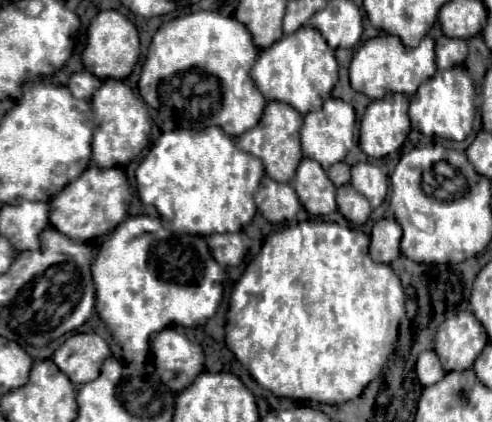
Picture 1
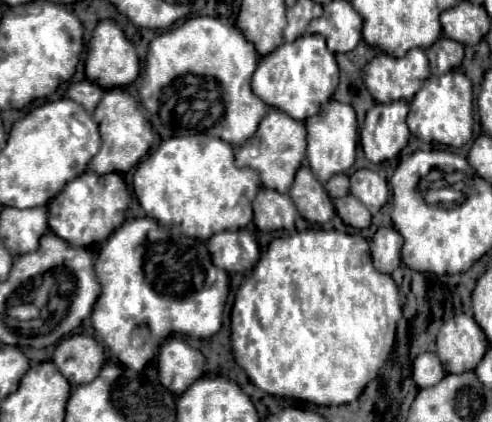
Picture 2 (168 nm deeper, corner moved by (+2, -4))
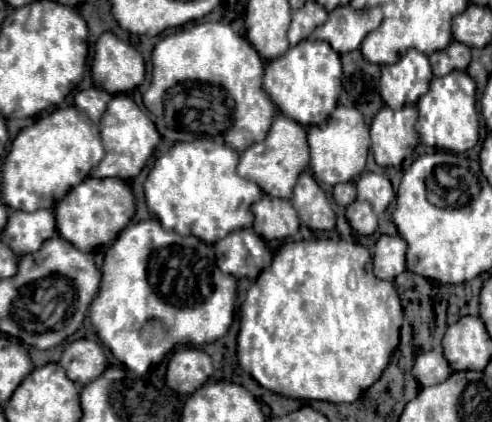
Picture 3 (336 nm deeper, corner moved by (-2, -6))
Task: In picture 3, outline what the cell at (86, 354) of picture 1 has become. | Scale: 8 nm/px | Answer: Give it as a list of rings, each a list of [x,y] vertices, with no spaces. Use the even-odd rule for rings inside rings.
[[[77,339],[63,349],[59,365],[67,371],[67,377],[73,383],[87,385],[105,371],[107,361],[99,343],[89,339]]]

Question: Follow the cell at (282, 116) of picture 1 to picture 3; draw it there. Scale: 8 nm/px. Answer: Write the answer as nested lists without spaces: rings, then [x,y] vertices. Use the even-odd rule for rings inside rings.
[[[277,115],[267,137],[261,143],[255,143],[241,153],[237,171],[241,177],[257,183],[267,195],[291,199],[297,177],[303,173],[307,163],[309,163],[309,145],[307,145],[305,129],[297,121],[285,115]]]

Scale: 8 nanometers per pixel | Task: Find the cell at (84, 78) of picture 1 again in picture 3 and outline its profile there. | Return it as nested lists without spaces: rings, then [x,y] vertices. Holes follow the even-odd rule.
[[[91,87],[91,89],[79,91],[75,95],[75,107],[79,111],[83,111],[85,115],[89,115],[89,119],[93,119],[93,123],[99,123],[109,99],[111,99],[111,95],[105,95],[105,91]]]

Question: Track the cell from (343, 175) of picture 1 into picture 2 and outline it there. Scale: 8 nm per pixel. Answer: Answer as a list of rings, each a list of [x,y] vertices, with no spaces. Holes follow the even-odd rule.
[[[333,175],[327,183],[325,189],[331,197],[343,197],[345,193],[349,193],[349,177],[347,175]]]

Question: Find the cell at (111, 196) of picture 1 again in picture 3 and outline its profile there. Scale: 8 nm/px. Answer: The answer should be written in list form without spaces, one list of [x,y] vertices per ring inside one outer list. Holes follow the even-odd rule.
[[[87,177],[57,203],[55,215],[59,235],[73,243],[79,251],[91,251],[99,245],[109,245],[117,239],[119,231],[125,229],[125,225],[135,215],[135,201],[126,181],[119,178]]]

